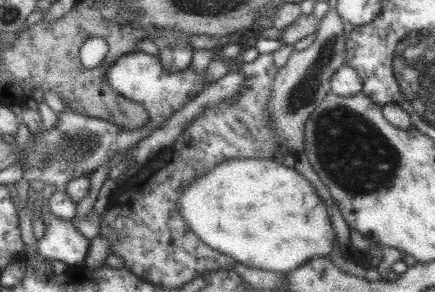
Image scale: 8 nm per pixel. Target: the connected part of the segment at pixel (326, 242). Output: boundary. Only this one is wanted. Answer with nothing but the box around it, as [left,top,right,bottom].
[177,157,336,275]

